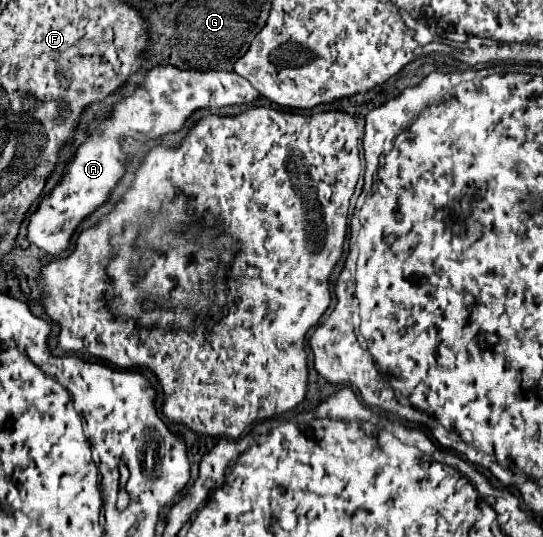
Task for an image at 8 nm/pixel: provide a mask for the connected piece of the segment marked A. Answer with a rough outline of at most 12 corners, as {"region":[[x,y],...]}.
{"region":[[152,68],[92,124],[28,224],[50,256],[112,196],[122,136],[160,140],[196,110],[258,98],[234,72]]}

